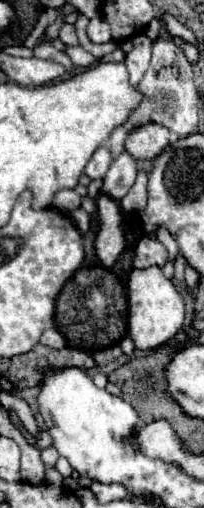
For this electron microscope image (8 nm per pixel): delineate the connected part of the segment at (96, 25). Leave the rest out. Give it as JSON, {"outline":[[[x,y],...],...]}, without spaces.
{"outline":[[[97,16],[97,18],[91,18],[89,20],[89,26],[87,26],[87,36],[91,42],[95,44],[103,44],[103,42],[109,42],[113,36],[111,36],[111,28],[107,24],[105,18]]]}

